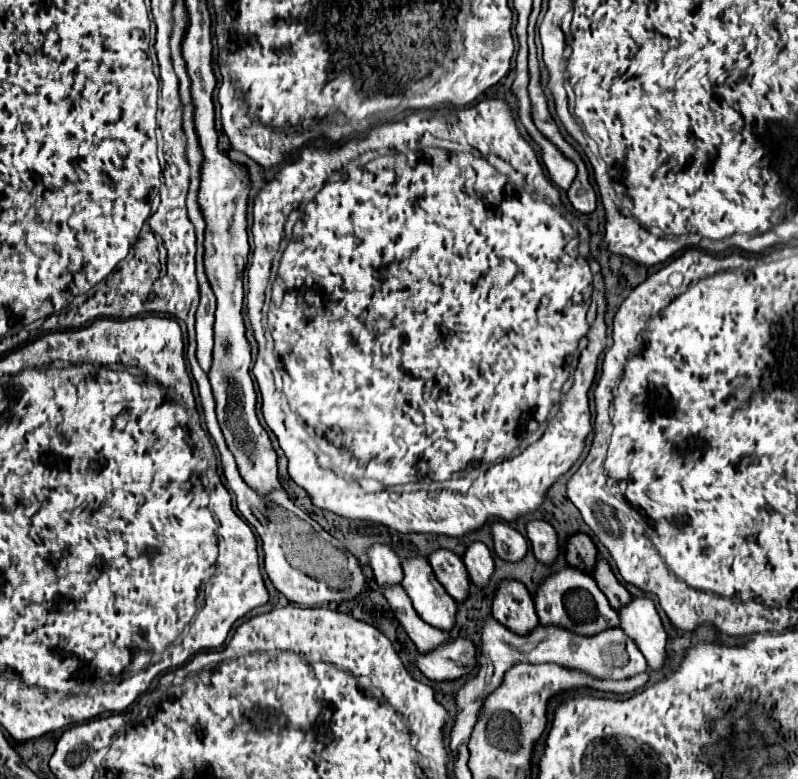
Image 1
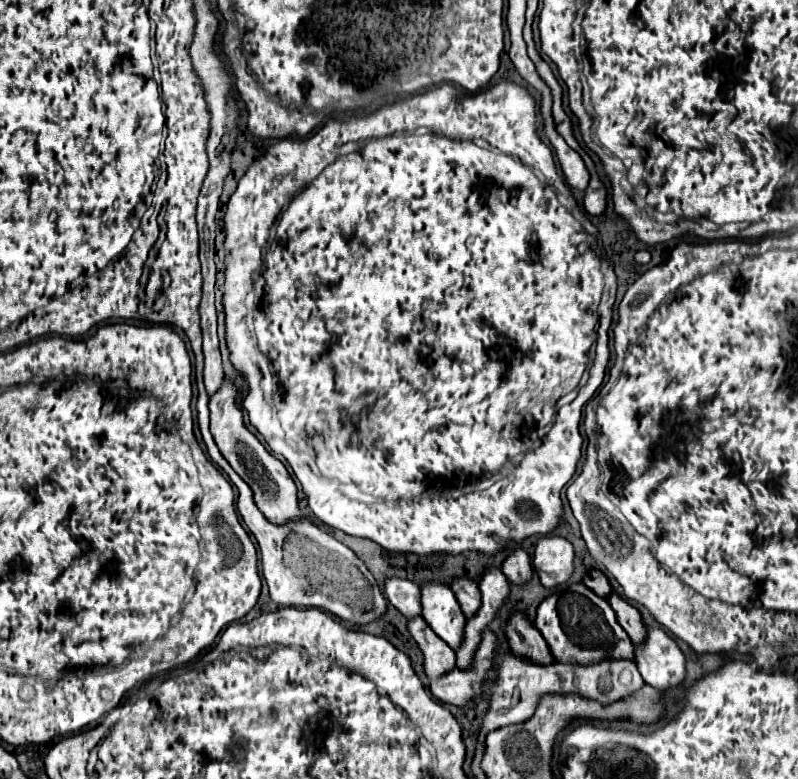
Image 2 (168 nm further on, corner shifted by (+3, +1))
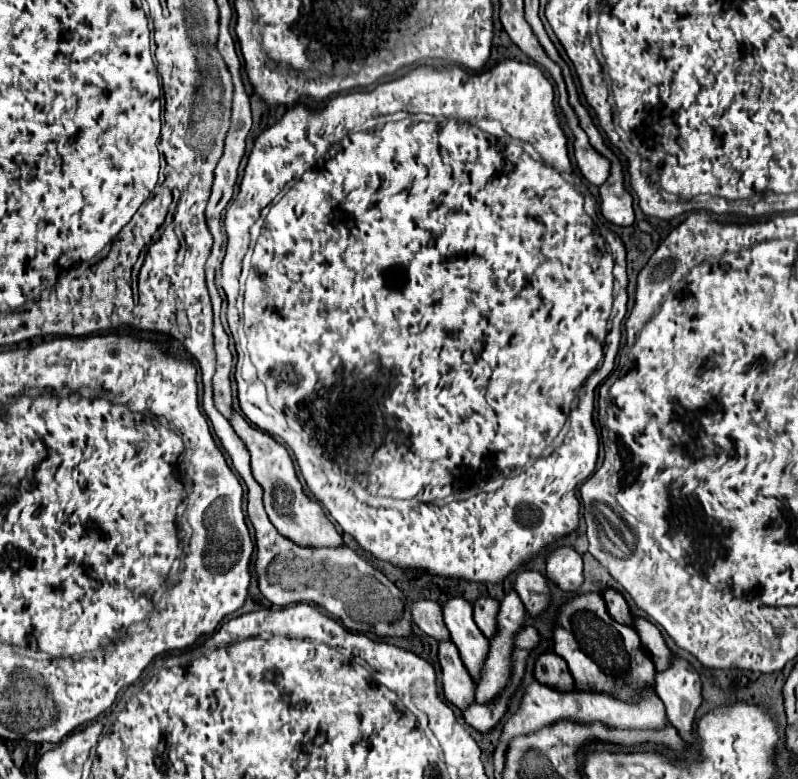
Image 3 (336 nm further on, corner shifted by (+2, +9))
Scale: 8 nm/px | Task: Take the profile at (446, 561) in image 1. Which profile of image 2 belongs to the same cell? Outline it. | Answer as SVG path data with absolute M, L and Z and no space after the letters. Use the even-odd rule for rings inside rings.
M464 576L452 584L452 590L454 590L466 618L476 614L476 610L480 608L480 590L478 590L476 582L472 582L470 578Z

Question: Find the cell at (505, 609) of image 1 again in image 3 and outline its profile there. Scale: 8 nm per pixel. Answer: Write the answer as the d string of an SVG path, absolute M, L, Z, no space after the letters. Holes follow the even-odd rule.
M543 652L541 656L537 656L533 674L547 686L573 686L573 676L569 674L565 660L559 658L555 652Z

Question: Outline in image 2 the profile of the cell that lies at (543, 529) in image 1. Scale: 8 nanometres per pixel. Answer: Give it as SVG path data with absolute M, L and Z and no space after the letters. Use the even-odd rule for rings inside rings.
M544 536L536 544L532 564L542 586L556 588L568 582L574 572L574 548L562 536Z

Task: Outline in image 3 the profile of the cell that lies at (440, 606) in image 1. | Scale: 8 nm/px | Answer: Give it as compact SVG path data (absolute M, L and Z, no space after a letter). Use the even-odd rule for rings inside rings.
M449 598L441 604L441 608L443 622L461 654L465 668L469 674L477 674L477 666L481 666L481 658L487 650L487 638L481 634L481 630L477 630L477 624L473 622L471 602L465 598Z

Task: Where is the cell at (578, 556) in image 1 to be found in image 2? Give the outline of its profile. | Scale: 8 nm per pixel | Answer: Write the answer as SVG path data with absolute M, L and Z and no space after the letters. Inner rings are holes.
M592 570L592 572L584 578L584 584L586 584L594 594L598 594L600 598L608 598L608 596L612 594L612 586L610 586L608 578L606 578L602 572L598 572L598 570Z

